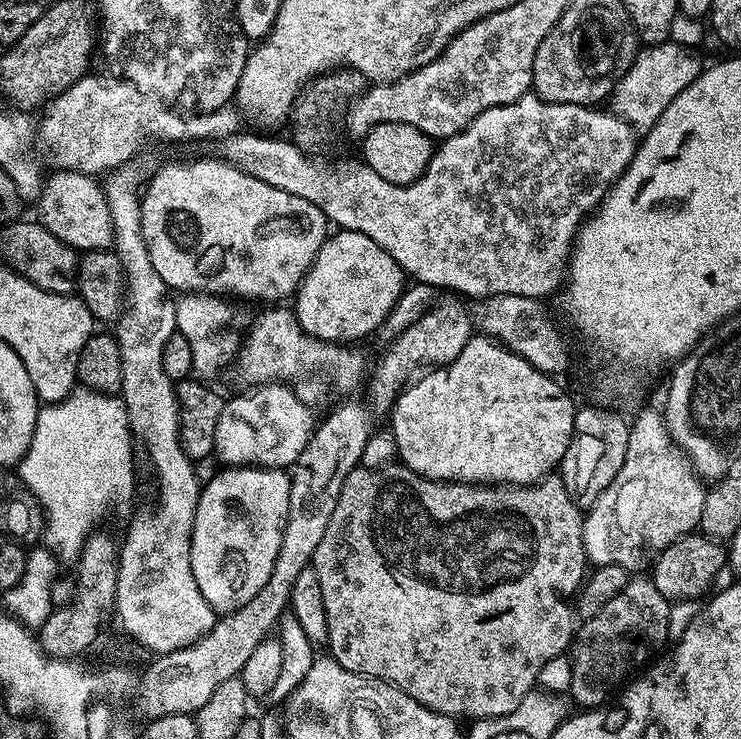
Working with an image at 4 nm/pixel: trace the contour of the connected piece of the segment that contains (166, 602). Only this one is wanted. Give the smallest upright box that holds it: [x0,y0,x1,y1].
[102,162,218,654]

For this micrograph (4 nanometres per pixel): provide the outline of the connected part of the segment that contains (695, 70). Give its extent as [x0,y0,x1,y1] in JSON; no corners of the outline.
[610,42,705,134]

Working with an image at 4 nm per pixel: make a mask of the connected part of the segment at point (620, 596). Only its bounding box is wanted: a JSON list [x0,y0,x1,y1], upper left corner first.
[570,578,670,709]

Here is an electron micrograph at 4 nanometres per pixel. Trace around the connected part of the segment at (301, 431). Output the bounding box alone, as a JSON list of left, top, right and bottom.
[214,382,314,469]

